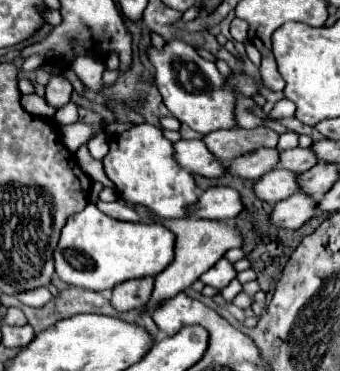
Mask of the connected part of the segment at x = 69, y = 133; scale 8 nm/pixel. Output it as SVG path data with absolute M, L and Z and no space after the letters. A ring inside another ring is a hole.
M76 121L74 125L66 125L66 127L60 127L60 139L62 143L66 145L66 149L70 153L76 153L80 145L84 145L88 141L88 137L92 137L92 133L96 129L100 129L102 125L100 123L94 123L94 125L86 125L86 123L80 123Z

